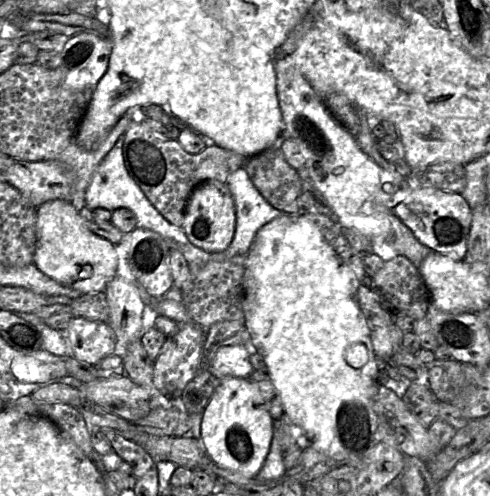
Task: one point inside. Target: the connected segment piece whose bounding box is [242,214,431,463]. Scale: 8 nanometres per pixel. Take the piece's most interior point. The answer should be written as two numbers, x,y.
300,306

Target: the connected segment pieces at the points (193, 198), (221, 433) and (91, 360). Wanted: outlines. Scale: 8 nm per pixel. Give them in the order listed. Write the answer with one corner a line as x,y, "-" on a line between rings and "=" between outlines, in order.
208,180
197,186
188,199
184,214
183,230
189,241
208,253
223,252
230,246
235,228
235,203
227,183
=
225,377
202,412
201,437
209,457
220,467
255,478
271,447
273,421
258,386
249,378
=
74,317
64,333
69,355
79,361
96,366
115,353
116,336
107,322

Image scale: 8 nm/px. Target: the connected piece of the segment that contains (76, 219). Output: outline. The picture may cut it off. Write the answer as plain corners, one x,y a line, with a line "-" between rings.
50,200
37,208
36,238
36,267
57,283
81,295
104,291
117,275
115,245
94,234
80,211
69,201

